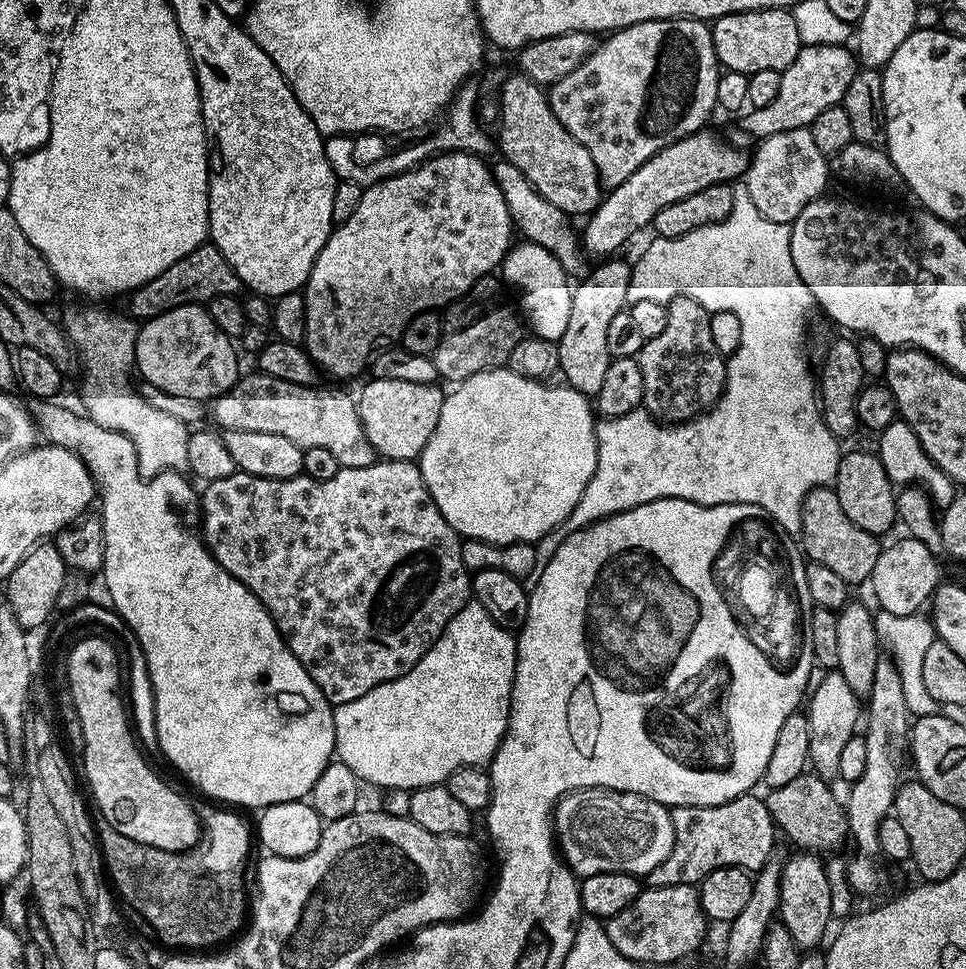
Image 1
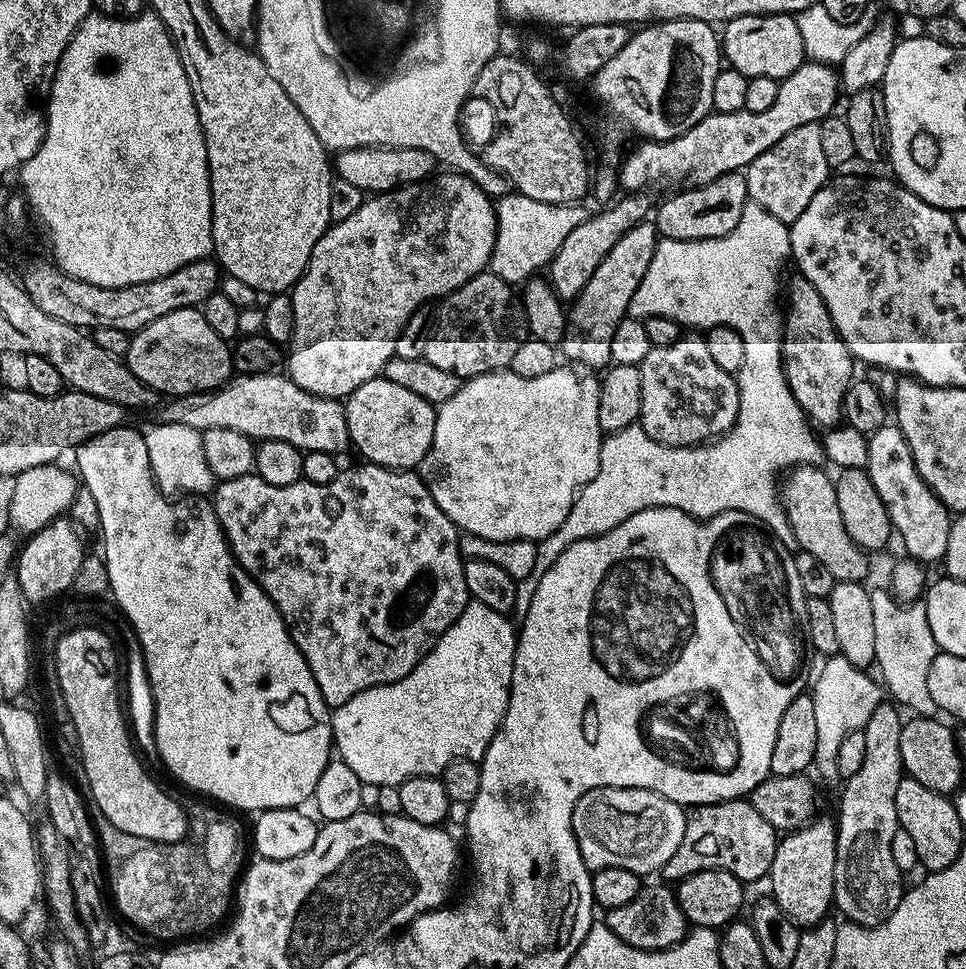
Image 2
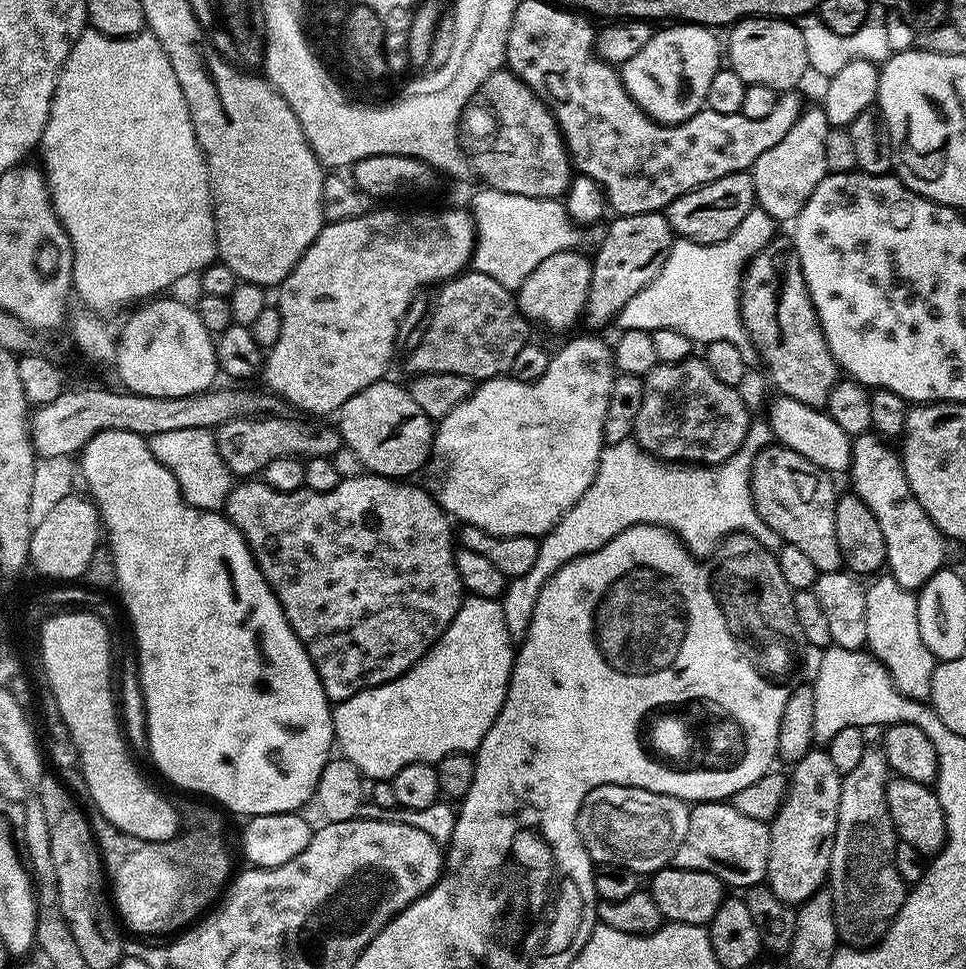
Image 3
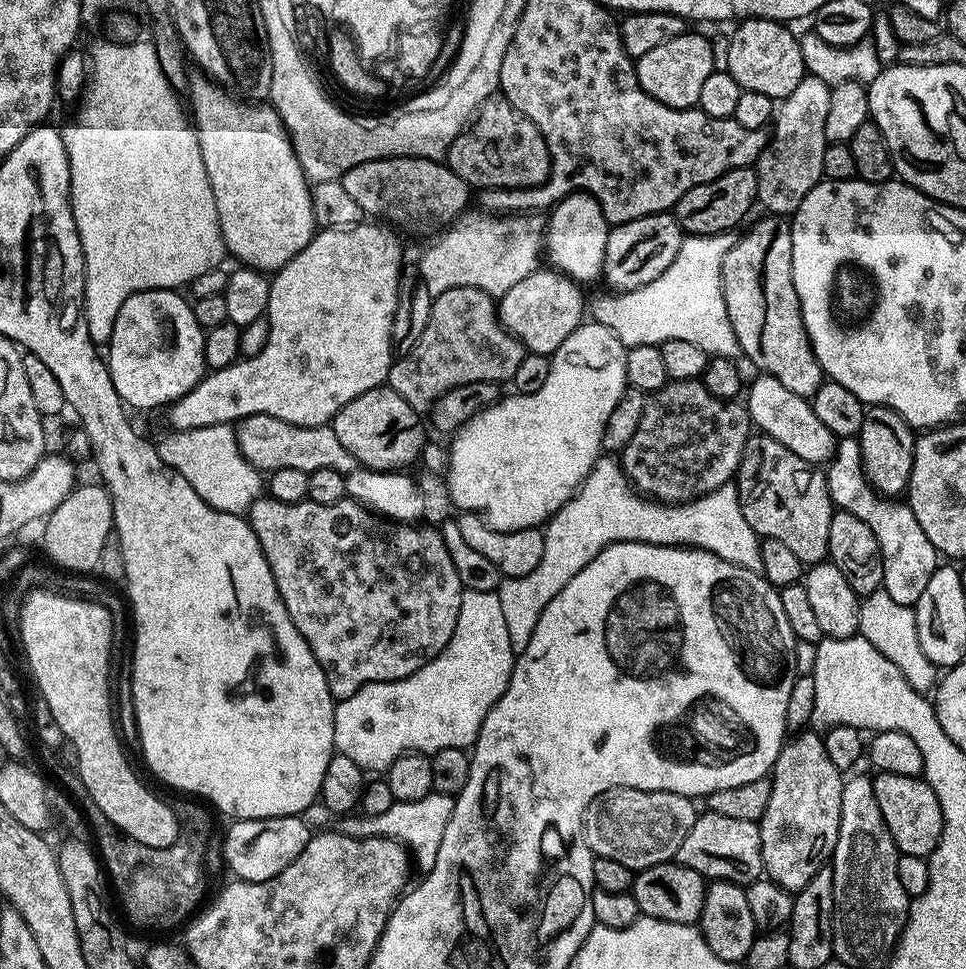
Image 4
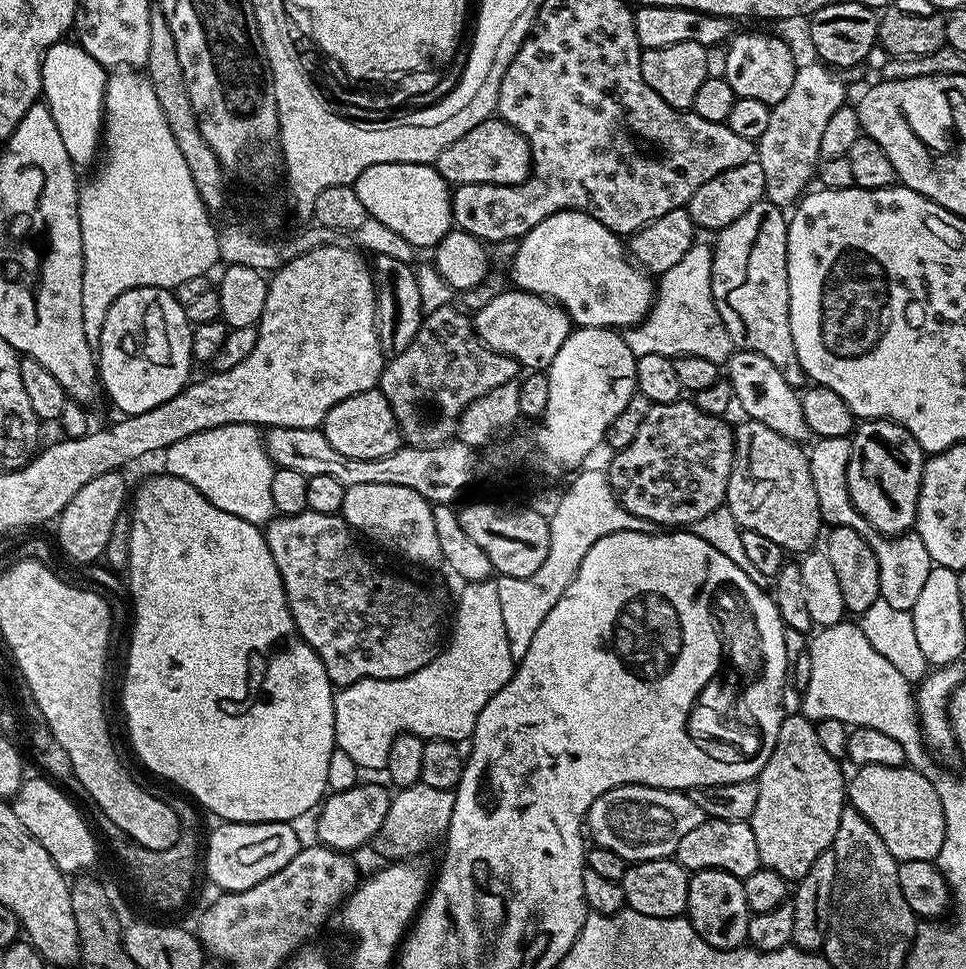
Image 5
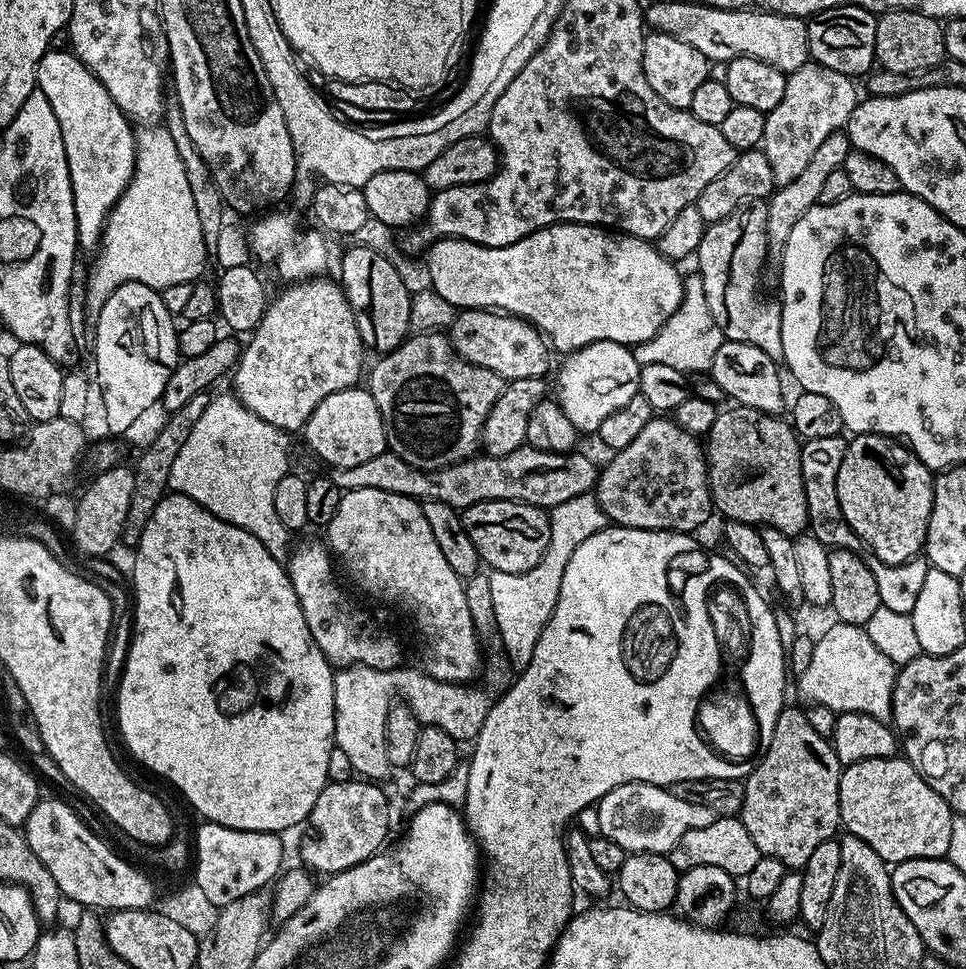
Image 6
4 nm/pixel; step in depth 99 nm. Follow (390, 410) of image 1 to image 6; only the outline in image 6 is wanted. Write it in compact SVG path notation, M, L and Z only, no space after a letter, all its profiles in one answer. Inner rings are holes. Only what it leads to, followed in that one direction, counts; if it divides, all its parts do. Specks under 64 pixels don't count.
M364 386L326 394L326 398L314 406L314 412L304 424L303 436L309 450L322 463L329 464L329 469L332 470L358 466L361 462L382 454L388 446L378 402L374 402L372 393Z

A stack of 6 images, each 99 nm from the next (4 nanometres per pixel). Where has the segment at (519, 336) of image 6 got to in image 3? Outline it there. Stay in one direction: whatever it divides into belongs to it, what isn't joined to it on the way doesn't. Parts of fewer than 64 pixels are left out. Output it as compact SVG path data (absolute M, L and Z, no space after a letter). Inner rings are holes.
M567 250L551 254L535 266L533 272L521 282L515 293L520 312L533 325L541 324L544 328L553 328L556 332L564 332L572 328L584 315L584 307L588 301L590 278L592 277L592 261L580 250Z

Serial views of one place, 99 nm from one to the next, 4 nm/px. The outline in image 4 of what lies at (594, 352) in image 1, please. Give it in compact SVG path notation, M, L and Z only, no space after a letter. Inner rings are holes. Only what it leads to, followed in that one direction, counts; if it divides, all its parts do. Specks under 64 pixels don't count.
M671 211L609 227L604 251L603 283L608 283L612 287L609 289L619 294L638 290L646 286L646 282L654 282L654 278L658 278L658 274L662 274L662 270L674 262L685 235Z

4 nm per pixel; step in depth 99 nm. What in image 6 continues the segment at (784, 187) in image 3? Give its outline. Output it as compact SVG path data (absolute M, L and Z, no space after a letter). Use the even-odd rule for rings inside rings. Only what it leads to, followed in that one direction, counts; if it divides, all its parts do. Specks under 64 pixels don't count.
M809 62L798 66L798 70L787 73L786 94L782 102L766 114L766 134L762 151L774 170L777 186L794 182L810 162L810 157L830 138L830 134L841 131L847 125L850 114L858 103L853 77L838 74L830 66Z

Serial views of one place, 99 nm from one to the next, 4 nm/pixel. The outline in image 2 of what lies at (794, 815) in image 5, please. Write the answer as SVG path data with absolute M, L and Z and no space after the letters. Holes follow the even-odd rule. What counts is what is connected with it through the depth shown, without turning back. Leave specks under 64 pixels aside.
M817 815L803 828L789 832L777 843L774 862L767 879L772 880L770 895L799 928L821 924L833 911L834 862L836 861L836 820Z

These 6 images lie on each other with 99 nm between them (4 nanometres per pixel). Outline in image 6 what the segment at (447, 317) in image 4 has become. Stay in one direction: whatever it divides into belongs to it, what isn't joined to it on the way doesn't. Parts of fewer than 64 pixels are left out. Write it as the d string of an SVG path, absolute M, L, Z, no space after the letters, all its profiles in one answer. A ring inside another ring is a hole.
M440 330L409 335L393 352L385 352L377 360L380 361L373 366L372 373L371 368L367 373L366 387L374 402L378 402L378 410L382 414L387 451L398 454L402 462L423 472L437 472L439 468L477 455L486 414L490 414L494 402L498 402L506 381L494 370L474 366L461 358L452 347L451 339Z

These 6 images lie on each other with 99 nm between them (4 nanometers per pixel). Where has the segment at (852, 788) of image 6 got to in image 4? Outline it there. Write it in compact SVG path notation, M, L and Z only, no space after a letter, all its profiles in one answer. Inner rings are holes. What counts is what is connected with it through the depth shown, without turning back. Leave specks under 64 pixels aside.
M889 772L879 773L873 779L872 785L874 786L874 798L878 798L878 810L882 810L882 818L894 838L896 851L905 856L922 856L925 858L931 856L942 838L942 830L944 829L944 811L934 794L934 790L930 790L928 783L921 777L890 774Z

